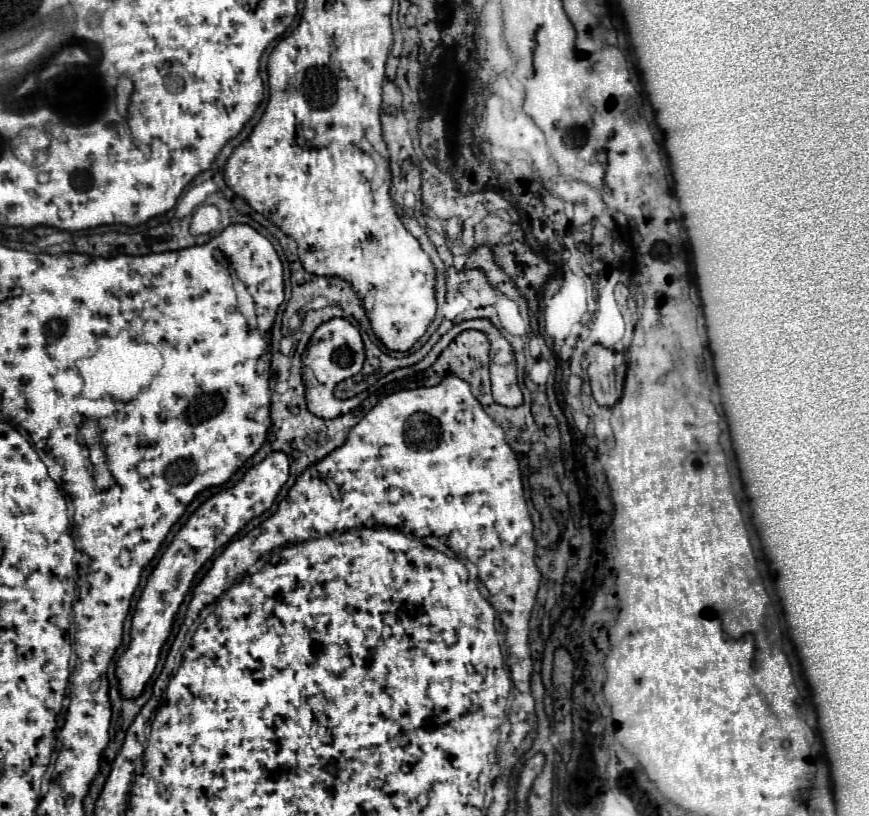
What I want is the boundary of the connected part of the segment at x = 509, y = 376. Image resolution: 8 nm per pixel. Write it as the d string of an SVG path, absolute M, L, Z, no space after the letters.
M514 362L508 366L496 366L496 374L490 371L492 396L495 402L502 406L520 406L522 404L522 390L516 382L516 368Z

